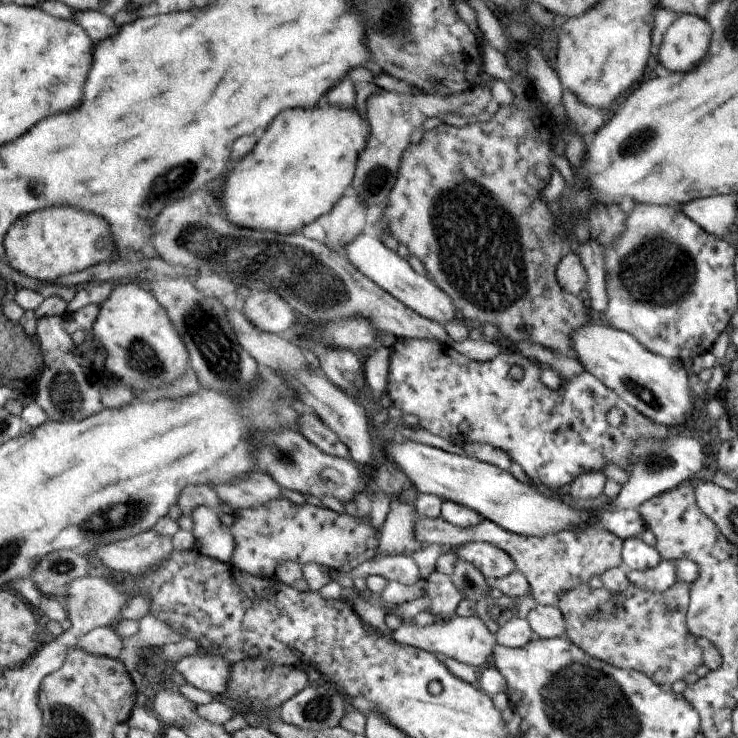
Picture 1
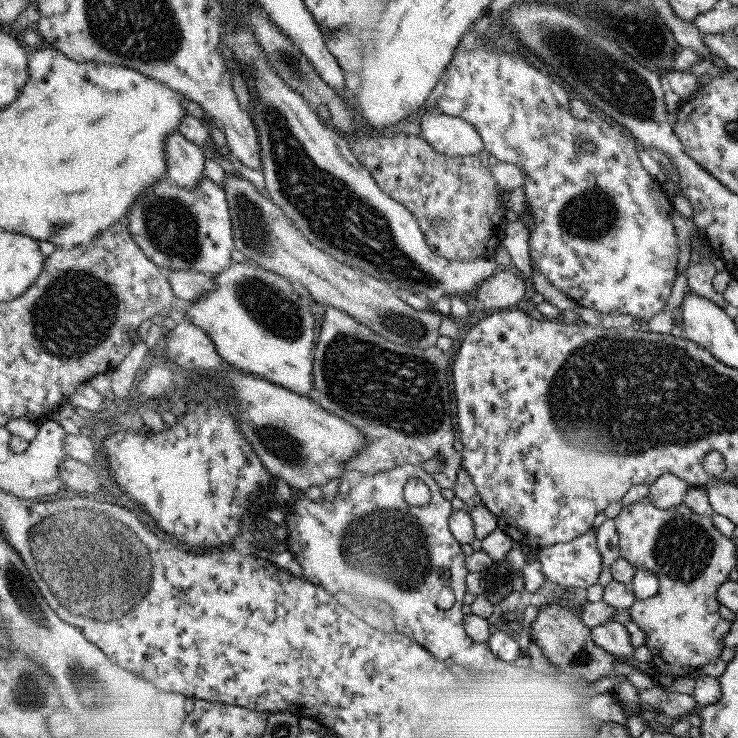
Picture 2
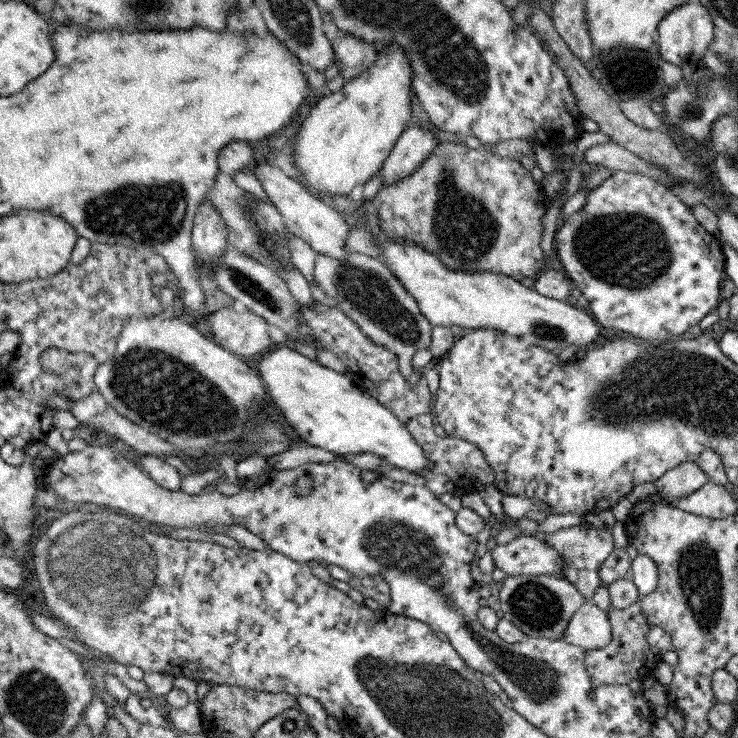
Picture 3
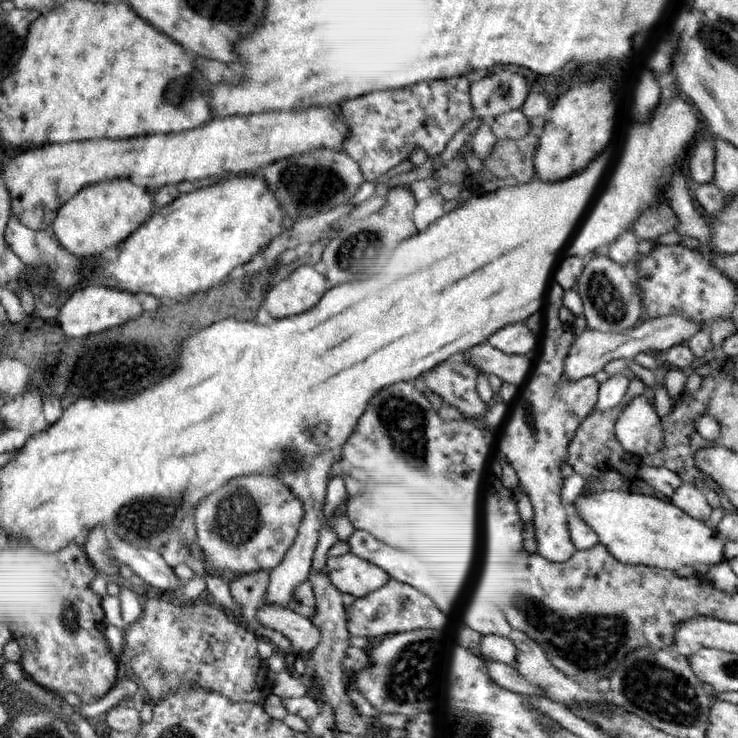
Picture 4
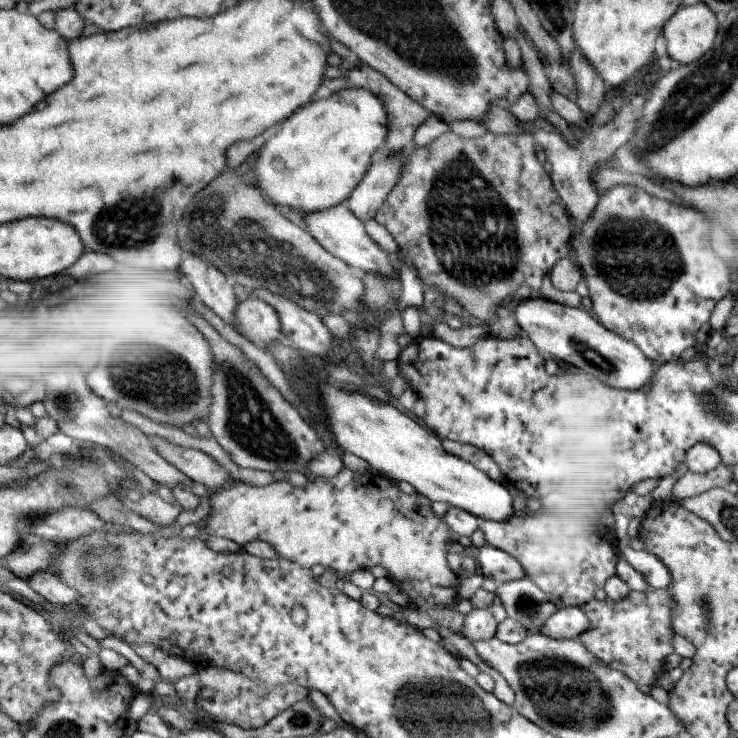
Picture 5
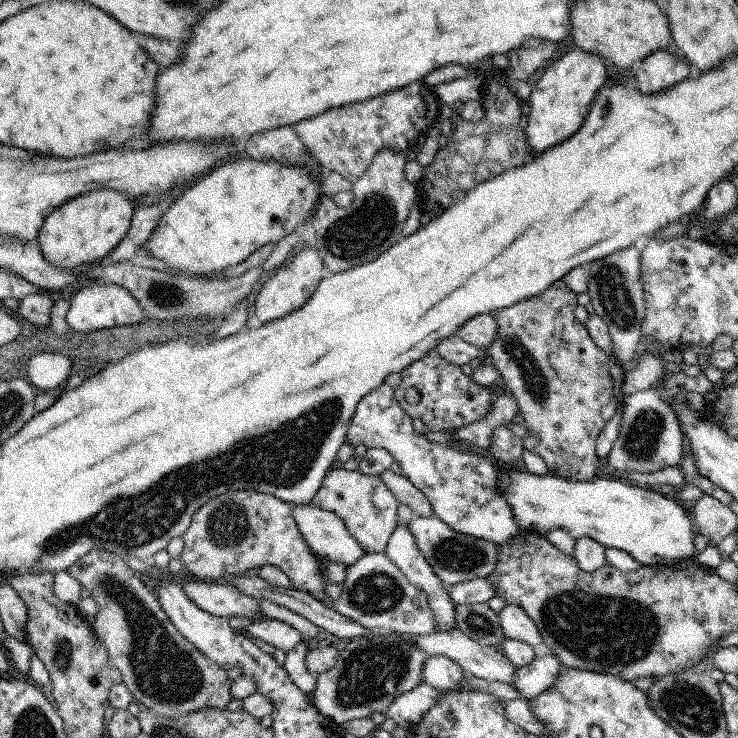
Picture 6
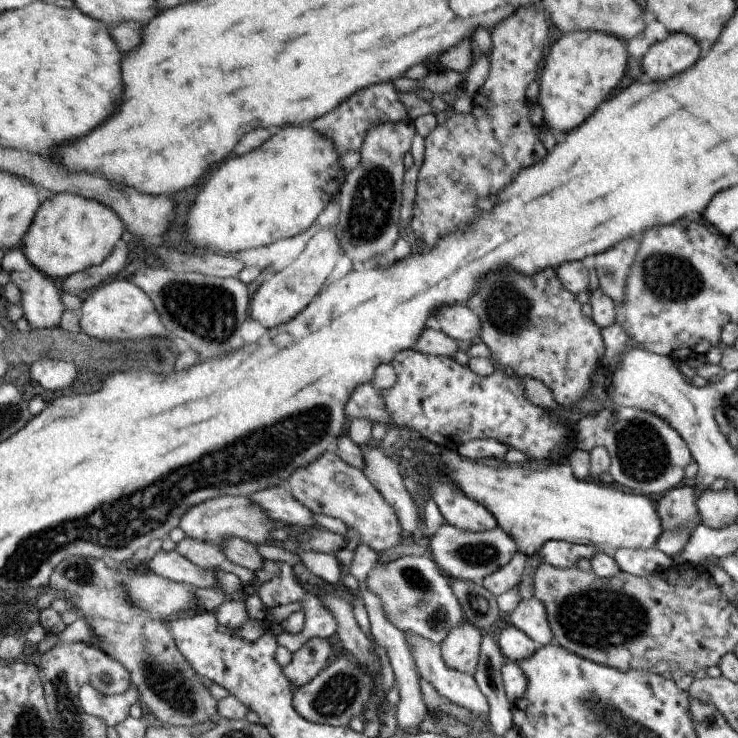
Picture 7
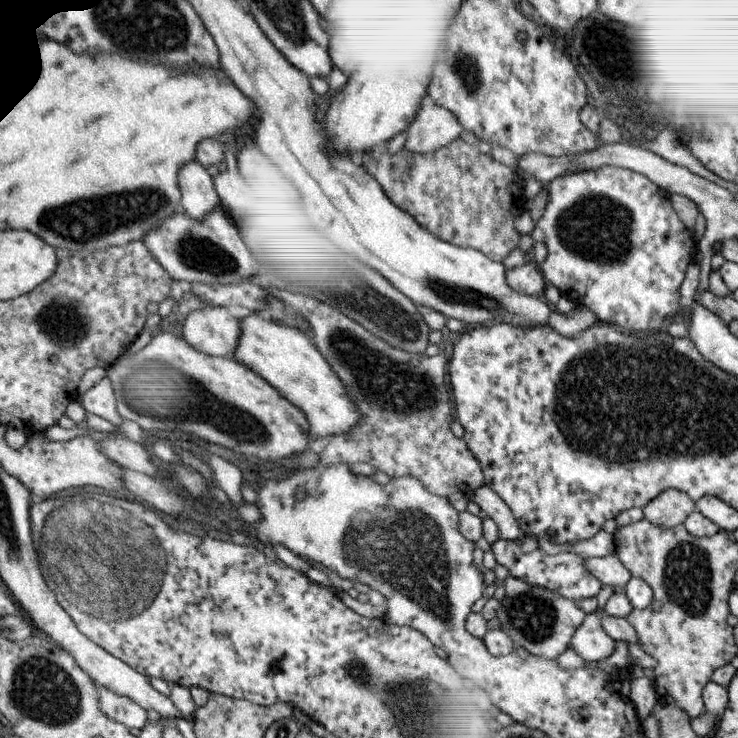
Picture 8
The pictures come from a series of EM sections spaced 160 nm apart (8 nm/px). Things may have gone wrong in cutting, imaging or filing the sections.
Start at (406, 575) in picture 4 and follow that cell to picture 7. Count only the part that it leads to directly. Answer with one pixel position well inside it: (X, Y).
(279, 505)

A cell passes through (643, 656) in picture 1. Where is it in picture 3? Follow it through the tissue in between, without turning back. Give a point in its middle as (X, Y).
(628, 657)

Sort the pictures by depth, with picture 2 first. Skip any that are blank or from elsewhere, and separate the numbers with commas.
2, 8, 3, 5, 1, 7, 6, 4

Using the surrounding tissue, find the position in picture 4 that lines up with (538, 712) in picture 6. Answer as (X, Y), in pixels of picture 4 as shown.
(514, 705)

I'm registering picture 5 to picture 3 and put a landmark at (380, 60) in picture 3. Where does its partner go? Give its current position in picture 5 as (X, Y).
(379, 60)

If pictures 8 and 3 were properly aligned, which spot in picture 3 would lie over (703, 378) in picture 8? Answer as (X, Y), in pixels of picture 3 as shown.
(716, 366)

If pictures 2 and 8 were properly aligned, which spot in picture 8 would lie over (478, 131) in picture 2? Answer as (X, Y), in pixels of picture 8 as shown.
(478, 124)

